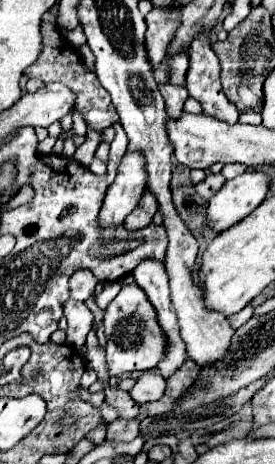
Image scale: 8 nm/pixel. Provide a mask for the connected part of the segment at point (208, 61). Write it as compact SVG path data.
M209 32L201 34L189 46L189 72L187 72L187 90L203 106L203 114L209 114L227 124L235 124L239 118L237 108L227 100L219 80L219 58L211 50Z

